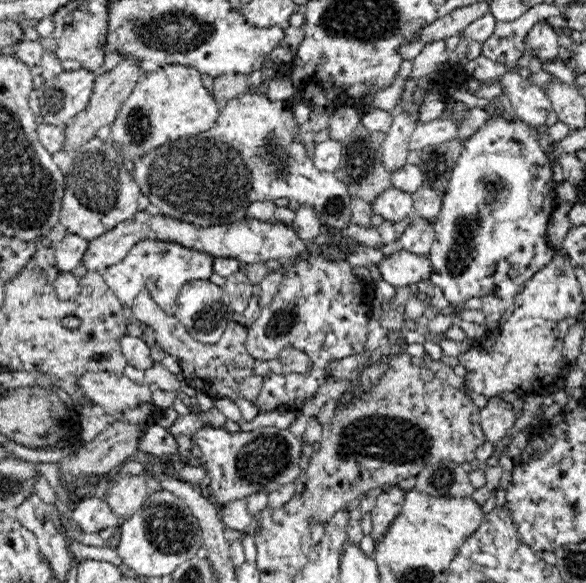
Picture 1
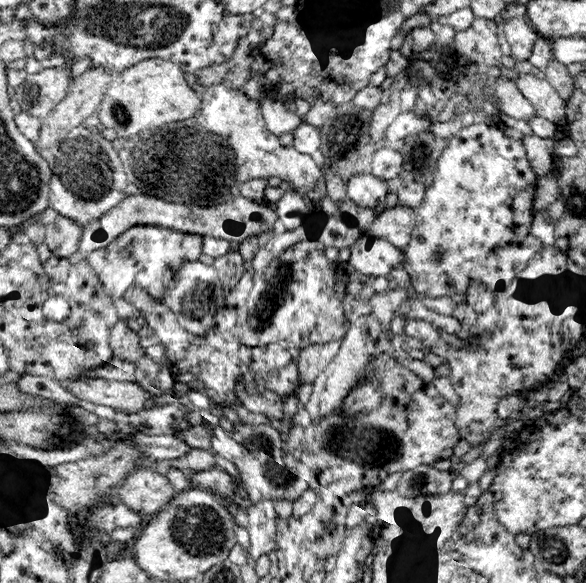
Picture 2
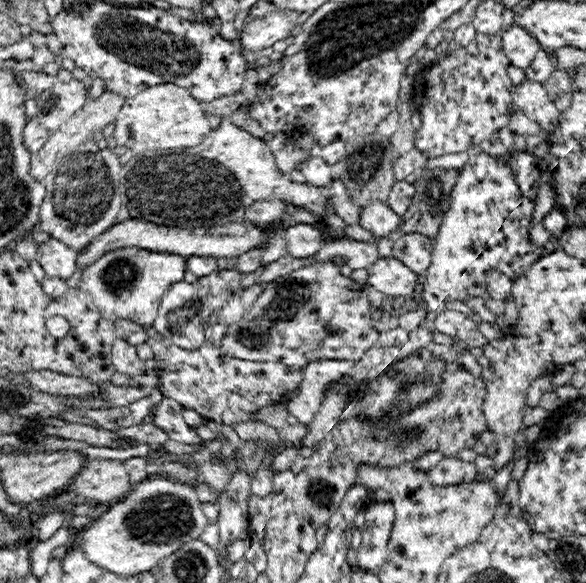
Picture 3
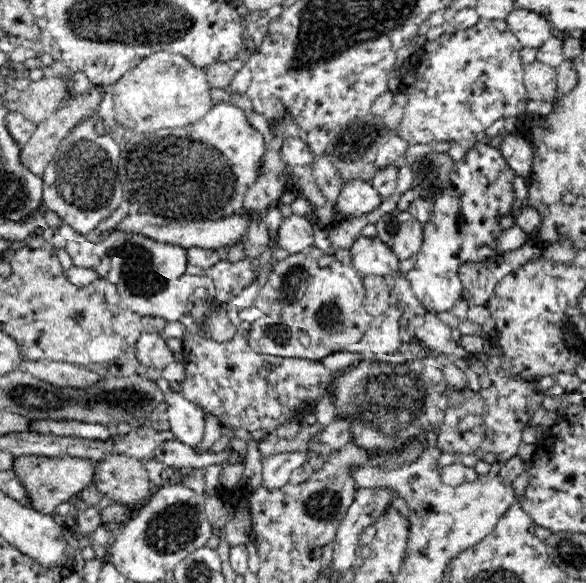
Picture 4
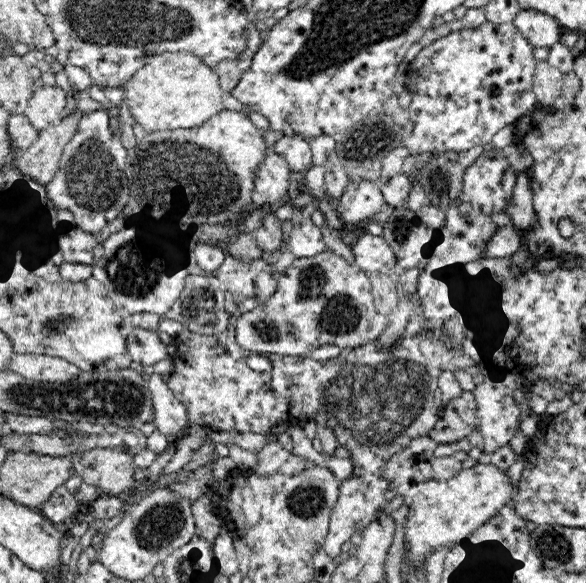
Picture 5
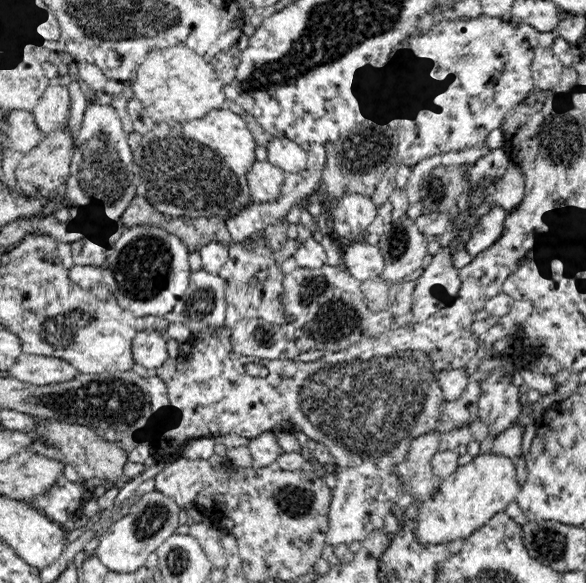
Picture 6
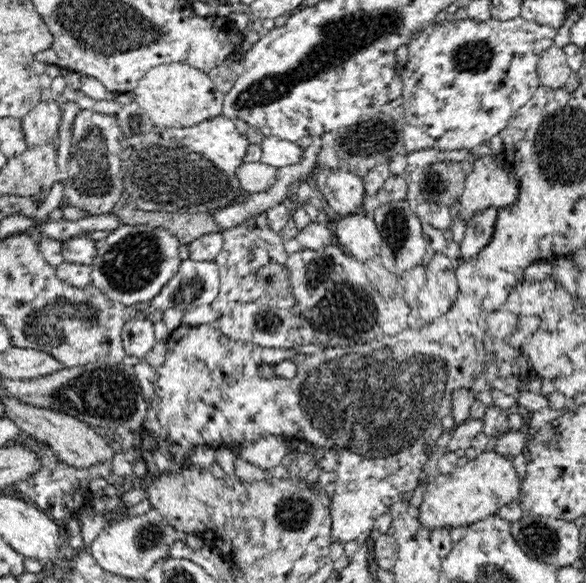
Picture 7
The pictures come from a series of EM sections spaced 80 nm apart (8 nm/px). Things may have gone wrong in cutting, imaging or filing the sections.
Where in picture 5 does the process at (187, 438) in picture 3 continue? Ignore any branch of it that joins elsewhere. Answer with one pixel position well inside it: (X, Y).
(170, 416)

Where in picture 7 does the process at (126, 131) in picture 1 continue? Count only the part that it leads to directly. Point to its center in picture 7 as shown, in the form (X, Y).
(174, 95)

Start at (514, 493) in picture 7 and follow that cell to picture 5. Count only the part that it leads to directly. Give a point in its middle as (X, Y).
(442, 512)

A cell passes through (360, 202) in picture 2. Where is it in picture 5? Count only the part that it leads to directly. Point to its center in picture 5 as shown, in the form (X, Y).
(363, 198)

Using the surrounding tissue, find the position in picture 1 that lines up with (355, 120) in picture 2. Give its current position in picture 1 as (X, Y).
(370, 138)

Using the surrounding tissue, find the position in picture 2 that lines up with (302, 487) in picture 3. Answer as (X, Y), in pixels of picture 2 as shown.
(311, 521)

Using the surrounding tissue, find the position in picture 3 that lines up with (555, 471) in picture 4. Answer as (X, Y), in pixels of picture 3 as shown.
(553, 464)

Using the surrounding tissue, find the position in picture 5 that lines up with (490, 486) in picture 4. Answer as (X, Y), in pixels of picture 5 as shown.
(480, 483)

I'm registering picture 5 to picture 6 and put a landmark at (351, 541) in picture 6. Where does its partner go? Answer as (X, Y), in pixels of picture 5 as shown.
(350, 537)

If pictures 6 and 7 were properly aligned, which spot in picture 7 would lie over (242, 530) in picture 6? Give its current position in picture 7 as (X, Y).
(250, 557)

